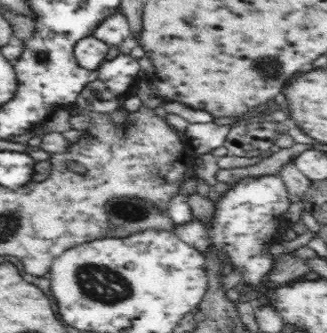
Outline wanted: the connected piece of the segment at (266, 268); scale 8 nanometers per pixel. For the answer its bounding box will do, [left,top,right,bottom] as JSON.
[173,175,291,288]

